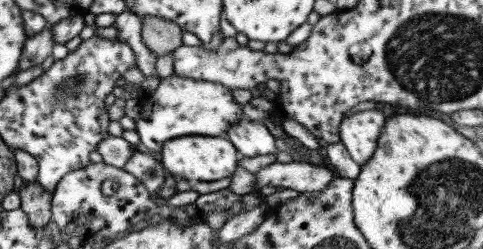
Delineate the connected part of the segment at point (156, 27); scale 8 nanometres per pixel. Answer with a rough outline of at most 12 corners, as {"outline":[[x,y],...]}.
{"outline":[[154,16],[139,20],[142,43],[157,56],[182,44],[173,21]]}

